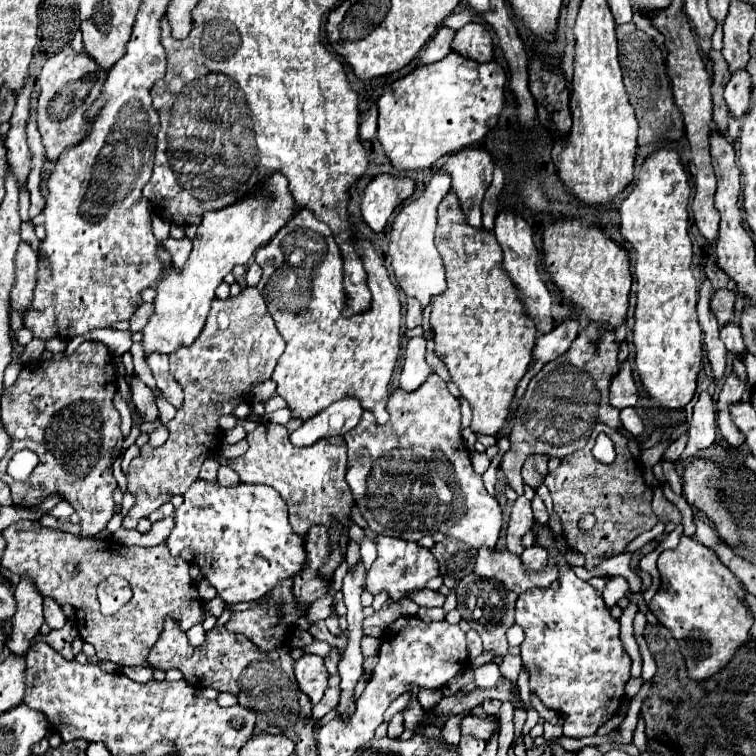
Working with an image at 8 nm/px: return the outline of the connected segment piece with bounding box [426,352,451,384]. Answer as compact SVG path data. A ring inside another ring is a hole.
M433 352L426 353L426 361L431 366L435 372L441 377L441 379L447 384L451 381L450 374L445 366L445 364L441 361L441 359Z

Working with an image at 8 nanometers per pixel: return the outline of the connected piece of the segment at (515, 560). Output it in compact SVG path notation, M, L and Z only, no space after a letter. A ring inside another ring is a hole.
M487 546L479 548L475 574L483 576L483 578L499 580L507 590L515 592L517 596L531 588L549 588L551 582L557 580L555 568L531 572L531 570L523 568L517 554L511 554L509 550L487 548Z

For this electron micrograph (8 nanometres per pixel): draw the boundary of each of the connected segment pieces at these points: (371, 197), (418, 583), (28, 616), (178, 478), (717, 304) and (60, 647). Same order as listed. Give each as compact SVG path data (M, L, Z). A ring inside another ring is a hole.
M391 174L375 176L363 194L361 214L371 230L381 232L393 210L413 194L415 182L411 178L397 178Z
M377 536L377 560L373 562L371 570L367 572L367 586L365 590L371 594L387 592L391 600L403 600L415 590L423 590L427 582L439 576L439 564L431 550L419 546L417 542L403 542L401 538L391 536Z
M21 576L15 586L17 612L13 618L13 634L5 642L13 654L27 654L29 640L39 632L43 624L43 596L29 576Z
M245 288L237 298L213 300L199 338L169 356L171 374L181 384L185 398L175 418L165 424L169 430L167 442L157 448L151 444L141 446L139 456L129 464L127 490L135 496L135 506L123 518L123 528L135 528L139 518L147 518L171 496L185 494L199 480L203 462L215 456L219 444L223 444L219 418L233 414L237 402L251 400L253 388L271 378L283 350L285 342L257 288Z
M723 288L717 290L711 298L711 310L715 312L721 326L729 324L733 320L733 304L735 304L735 288Z
M68 620L65 626L60 630L52 630L47 635L37 634L31 641L31 646L37 642L44 641L54 650L57 650L65 659L71 661L74 659L72 653L72 641L79 635L77 625L73 620Z

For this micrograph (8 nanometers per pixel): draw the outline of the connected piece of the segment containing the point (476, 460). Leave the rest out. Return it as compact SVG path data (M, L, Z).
M476 451L470 453L473 469L477 474L483 475L489 468L491 461L486 453L478 453Z

